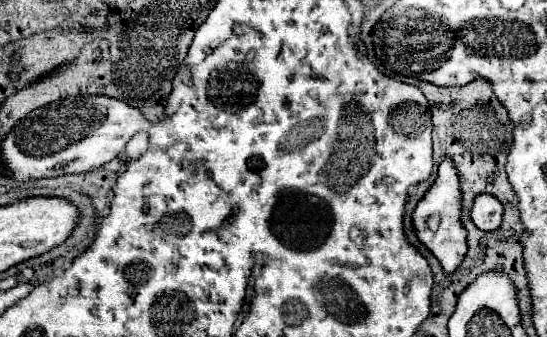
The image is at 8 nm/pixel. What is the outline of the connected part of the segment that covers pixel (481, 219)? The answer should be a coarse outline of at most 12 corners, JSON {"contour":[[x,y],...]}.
{"contour":[[490,194],[476,196],[472,220],[498,230],[504,208]]}

